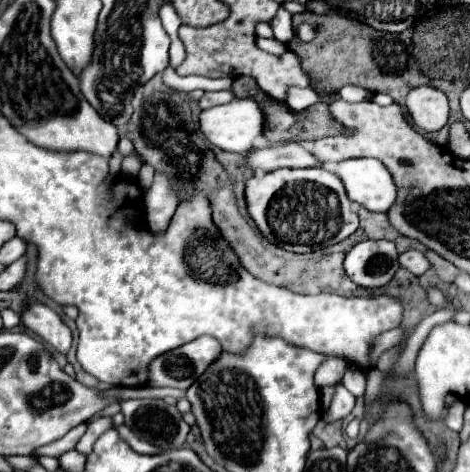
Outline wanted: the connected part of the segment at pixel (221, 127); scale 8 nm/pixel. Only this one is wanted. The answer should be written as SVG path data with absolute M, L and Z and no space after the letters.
M233 99L227 105L219 105L201 113L201 133L219 149L245 153L253 147L255 139L261 137L265 127L265 115L257 101L253 99Z

